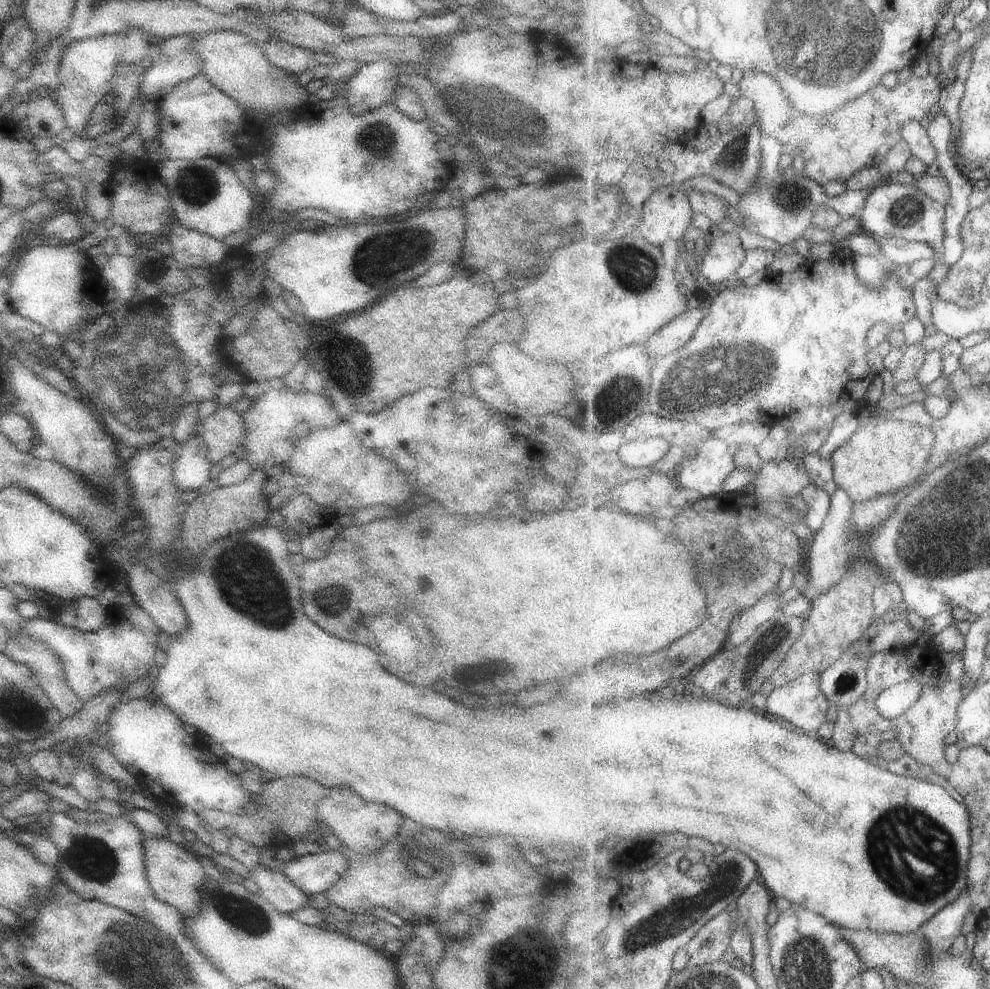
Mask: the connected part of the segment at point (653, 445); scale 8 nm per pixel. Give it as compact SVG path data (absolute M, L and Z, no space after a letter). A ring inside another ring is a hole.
M664 437L640 438L622 446L620 456L628 466L654 467L670 452L670 448L672 444Z

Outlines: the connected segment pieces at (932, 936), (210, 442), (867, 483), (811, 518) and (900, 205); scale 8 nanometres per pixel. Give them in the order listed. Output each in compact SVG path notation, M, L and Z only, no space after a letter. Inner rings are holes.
M965 891L956 902L940 910L940 913L923 927L934 956L940 956L952 950L960 934L964 933L964 924L968 914L972 912L972 905L970 894Z
M234 405L218 406L214 414L200 425L200 433L206 441L209 457L218 469L228 454L236 452L245 444L247 426L243 416L234 409Z
M882 421L866 424L834 452L831 459L834 480L856 502L872 500L880 494L896 494L924 476L936 442L934 430L914 422Z
M814 483L800 494L798 501L806 507L807 517L804 521L814 534L827 522L832 510L832 500L832 495Z
M890 182L872 192L862 212L863 229L876 237L899 237L908 241L927 243L936 254L944 253L947 206L910 184Z

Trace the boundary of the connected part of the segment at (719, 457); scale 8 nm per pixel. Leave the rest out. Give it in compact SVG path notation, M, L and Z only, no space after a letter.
M710 438L700 446L698 458L688 462L675 478L684 489L698 490L706 498L716 497L725 492L724 483L736 469L728 442Z

